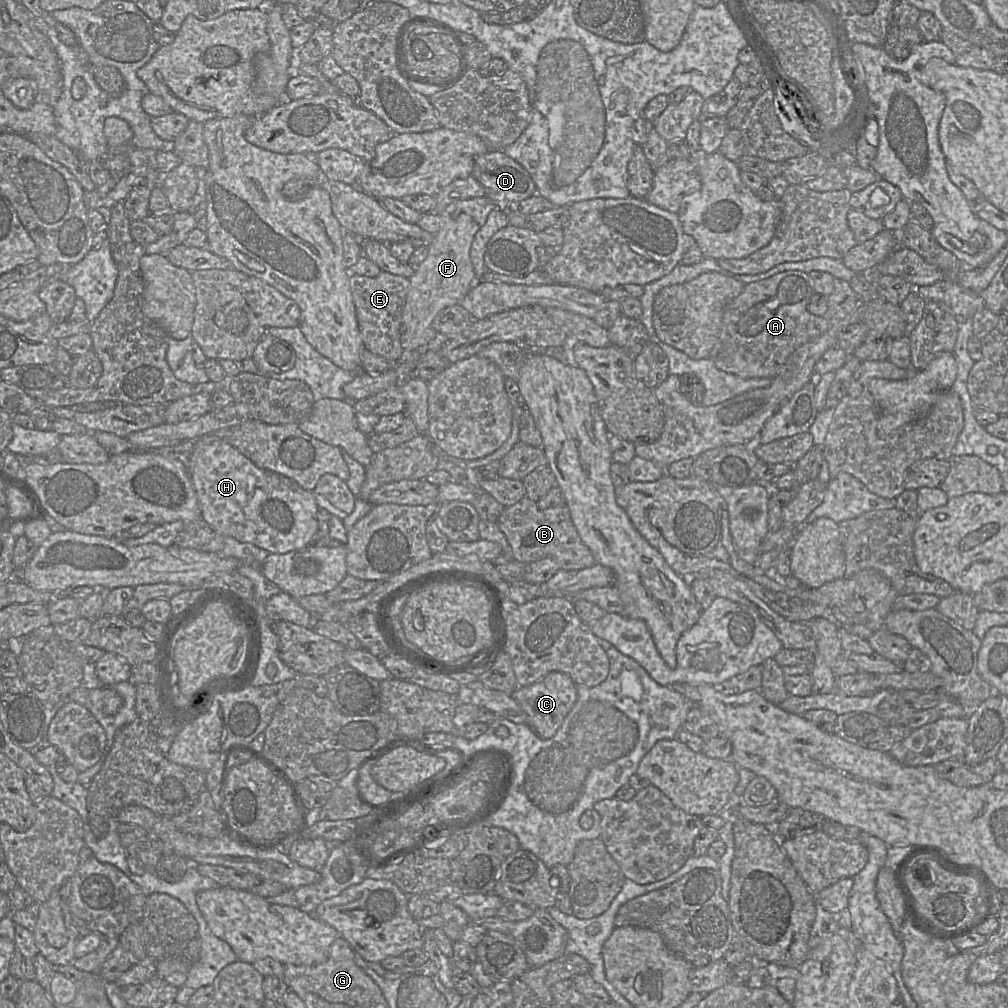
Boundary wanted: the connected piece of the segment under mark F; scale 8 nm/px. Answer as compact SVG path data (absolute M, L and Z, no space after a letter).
M486 195L451 203L440 215L441 228L433 235L428 254L409 278L400 327L400 342L404 351L432 346L440 339L432 327L435 316L443 309L461 304L476 282L470 259L470 249L478 230L485 224L495 203Z

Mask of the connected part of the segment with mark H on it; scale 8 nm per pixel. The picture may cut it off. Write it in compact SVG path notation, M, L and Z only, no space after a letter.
M218 438L211 443L197 440L188 458L188 471L201 506L202 519L216 533L277 554L299 550L310 544L318 531L319 511L312 491L302 488L296 481L282 474L257 467L226 439Z

